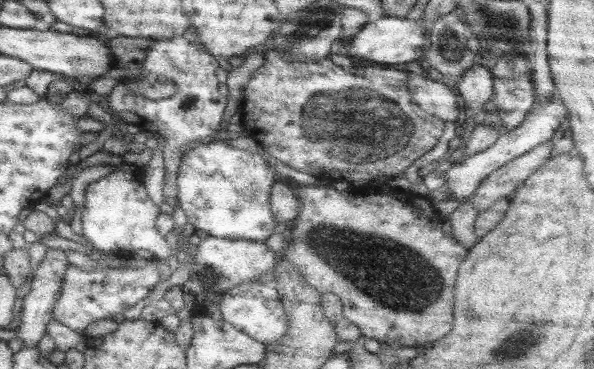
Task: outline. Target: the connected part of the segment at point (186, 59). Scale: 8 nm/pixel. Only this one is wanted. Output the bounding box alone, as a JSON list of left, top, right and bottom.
[113,36,227,198]

